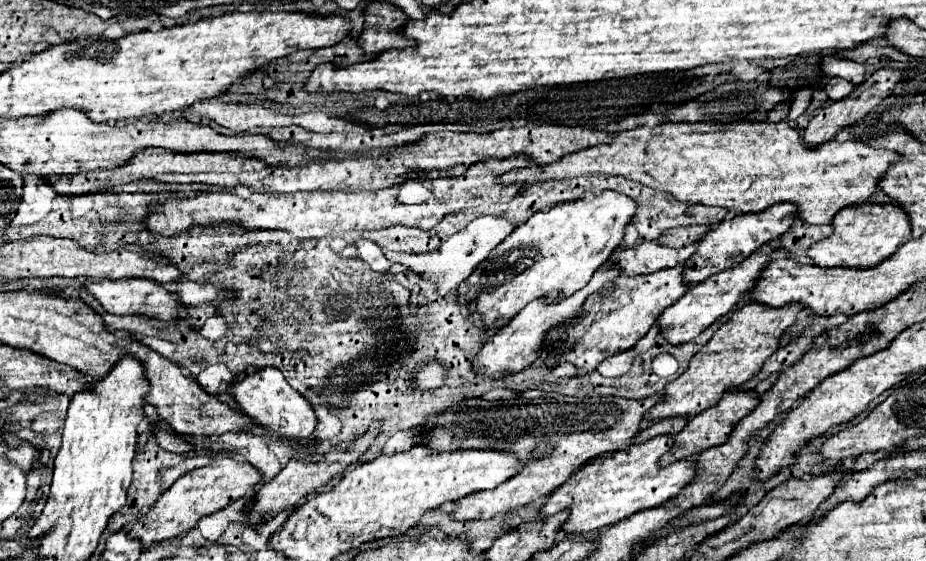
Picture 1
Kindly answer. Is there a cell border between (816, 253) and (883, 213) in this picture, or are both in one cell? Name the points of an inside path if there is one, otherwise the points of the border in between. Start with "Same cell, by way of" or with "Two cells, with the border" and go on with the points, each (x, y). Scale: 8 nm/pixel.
Same cell, by way of (834, 248), (853, 245), (865, 220), (882, 216)

